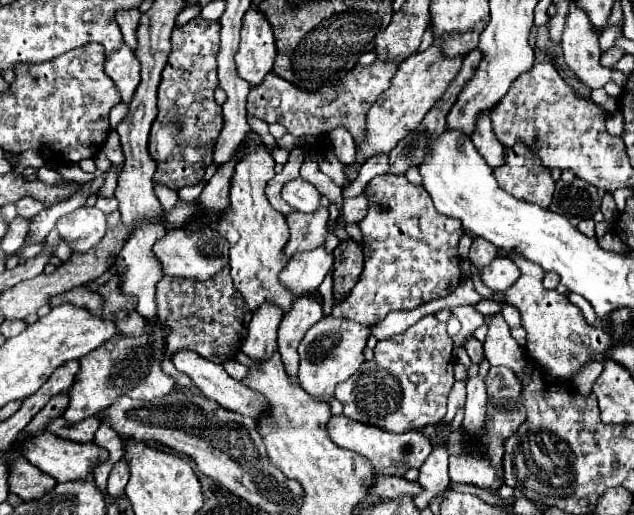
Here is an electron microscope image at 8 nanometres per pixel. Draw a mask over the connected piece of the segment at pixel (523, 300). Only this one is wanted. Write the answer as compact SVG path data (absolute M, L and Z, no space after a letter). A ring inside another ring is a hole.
M506 254L518 268L520 278L504 292L504 302L514 306L520 312L520 324L526 330L526 352L542 366L546 366L554 376L570 380L580 366L592 360L592 356L602 356L608 348L614 346L614 338L604 332L600 326L588 326L582 312L568 300L568 296L546 290L542 286L544 270L526 262L522 254Z

